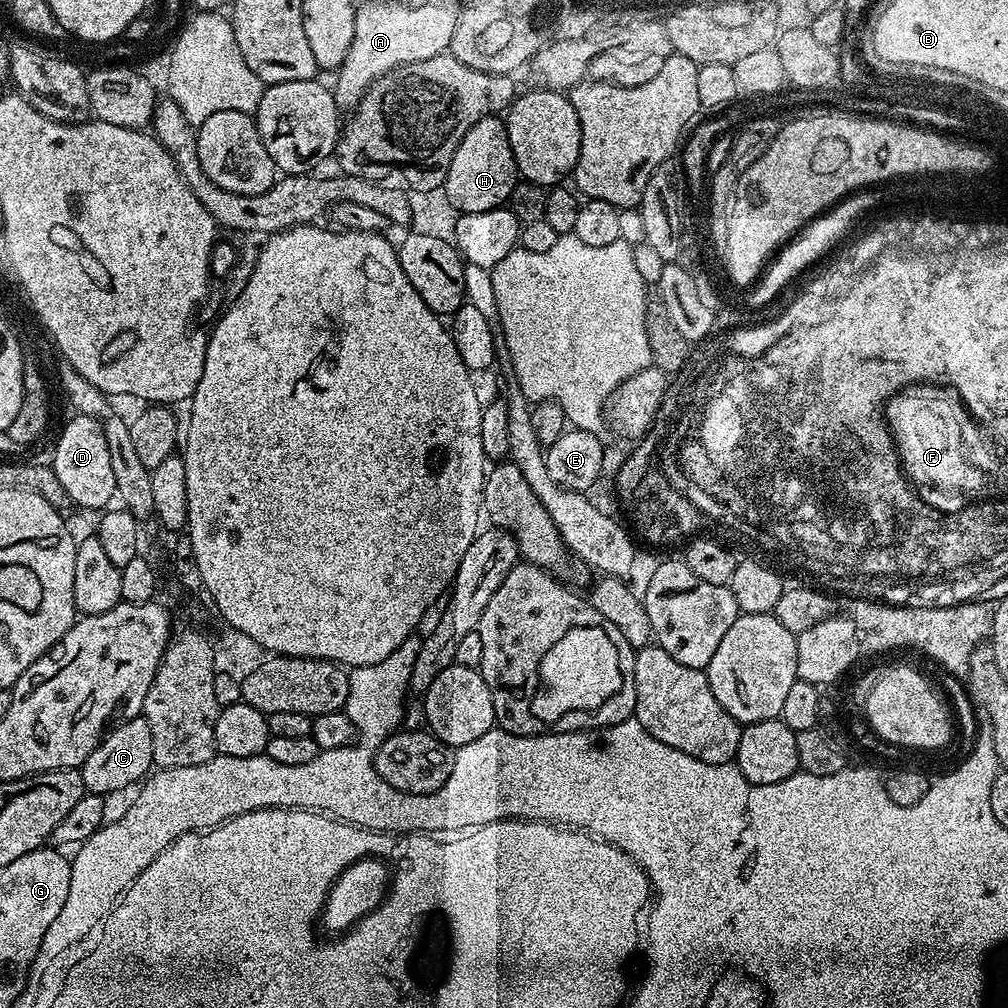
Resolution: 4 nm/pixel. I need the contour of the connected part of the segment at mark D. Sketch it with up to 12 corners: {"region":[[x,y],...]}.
{"region":[[79,414],[50,459],[77,509],[116,496],[101,421]]}

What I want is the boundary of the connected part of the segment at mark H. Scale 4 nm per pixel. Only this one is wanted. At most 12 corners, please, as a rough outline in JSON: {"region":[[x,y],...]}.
{"region":[[505,121],[462,138],[442,187],[465,213],[501,207],[518,173]]}

